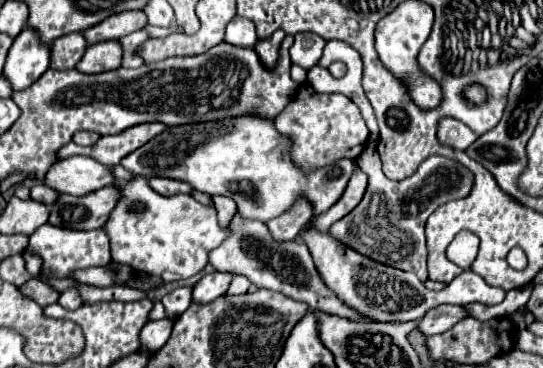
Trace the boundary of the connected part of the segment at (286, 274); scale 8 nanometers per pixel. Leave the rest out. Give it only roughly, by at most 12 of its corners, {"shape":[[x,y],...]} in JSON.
{"shape":[[232,220],[210,252],[220,272],[352,322],[302,240],[276,242],[258,220]]}

